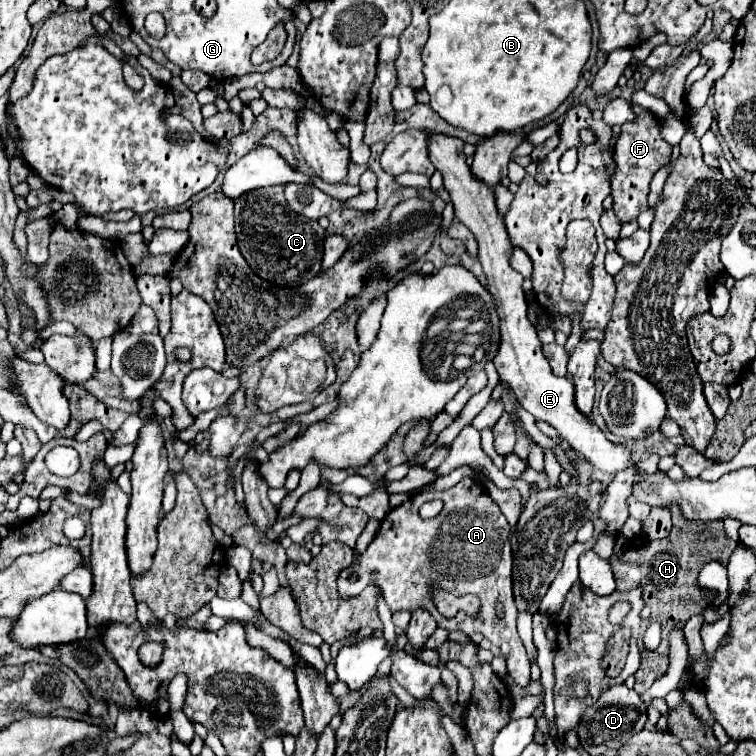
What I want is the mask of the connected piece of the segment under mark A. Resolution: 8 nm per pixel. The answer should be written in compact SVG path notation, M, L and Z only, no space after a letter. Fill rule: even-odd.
M464 478L448 490L426 490L422 494L410 496L398 508L392 508L382 520L378 536L366 548L358 566L346 568L338 578L340 596L354 596L362 592L368 584L378 584L386 594L386 604L392 612L396 610L418 610L424 608L434 616L440 628L448 632L464 632L472 636L476 632L484 634L494 646L502 650L508 664L508 674L520 688L530 682L530 662L526 650L516 632L518 612L512 598L512 550L510 550L510 526L500 512L498 504L488 496L484 484L478 478ZM428 500L442 500L442 512L432 520L422 520L418 516L420 504ZM426 580L436 580L444 590L454 596L476 594L482 602L482 612L478 620L472 620L466 612L458 612L456 618L444 618L430 600L426 590ZM500 600L504 604L504 618L498 620L494 604Z

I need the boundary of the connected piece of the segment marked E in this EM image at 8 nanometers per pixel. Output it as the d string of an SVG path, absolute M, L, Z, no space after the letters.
M434 134L428 140L428 156L434 168L442 174L444 186L450 192L450 198L454 202L456 218L470 228L470 232L476 236L480 246L480 264L488 280L488 292L492 294L492 300L496 304L496 312L500 318L500 348L494 356L496 370L502 380L514 390L518 402L524 410L528 410L534 418L544 420L552 424L562 440L568 442L570 448L574 448L582 458L586 458L590 464L604 472L620 472L626 466L630 466L630 452L624 446L616 446L606 440L604 432L586 416L582 416L574 408L574 384L568 378L558 378L552 374L552 368L542 354L542 344L536 336L536 330L532 322L528 320L528 306L524 304L524 292L522 292L522 274L510 268L510 257L513 246L498 208L494 202L494 194L486 188L486 184L478 184L474 176L470 176L470 168L464 158L464 142L460 138L452 138L446 134Z

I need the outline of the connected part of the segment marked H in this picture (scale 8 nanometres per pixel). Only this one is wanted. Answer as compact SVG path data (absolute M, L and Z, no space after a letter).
M676 510L676 512L672 512L672 532L670 532L668 538L664 538L664 540L644 540L644 544L638 542L638 540L632 540L630 546L624 550L624 554L608 558L608 562L614 570L616 588L618 590L634 590L636 586L640 586L642 588L642 600L652 610L650 620L662 624L662 644L660 644L660 648L652 654L644 652L640 668L634 674L636 676L634 690L638 694L644 694L650 688L652 682L656 682L660 676L664 676L664 672L668 668L668 662L670 662L668 660L668 652L670 652L668 634L676 626L684 626L690 616L700 614L710 604L710 600L718 594L718 592L706 590L698 584L700 570L712 560L726 566L734 548L736 548L736 542L728 540L720 520L698 526L698 522L686 520Z

